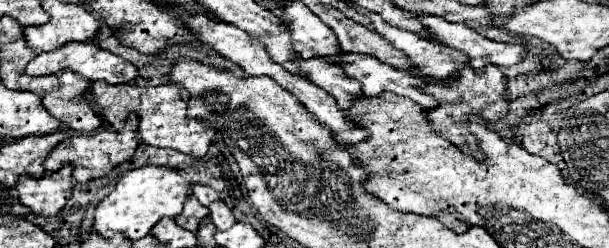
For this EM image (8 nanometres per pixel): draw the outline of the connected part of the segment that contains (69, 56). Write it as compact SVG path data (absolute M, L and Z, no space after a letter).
M68 43L56 51L48 51L48 53L40 53L36 59L32 59L26 67L28 75L56 75L64 69L72 69L74 73L86 77L88 81L106 81L112 85L118 83L132 83L138 77L138 69L136 65L132 65L130 61L100 49L98 45L92 43Z

